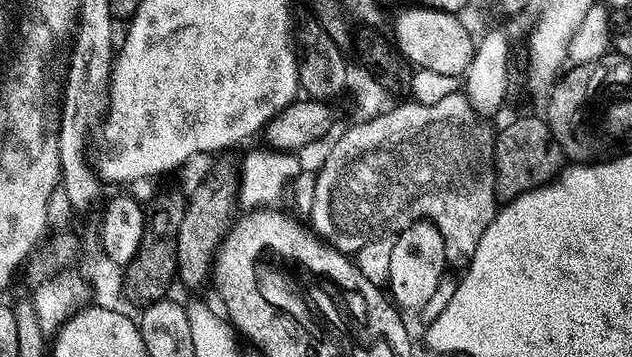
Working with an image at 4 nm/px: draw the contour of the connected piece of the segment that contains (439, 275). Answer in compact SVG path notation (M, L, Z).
M430 221L415 222L409 230L399 231L392 242L390 254L390 274L387 285L390 287L390 298L401 311L423 311L425 304L434 296L438 284L446 277L446 248L442 232Z

